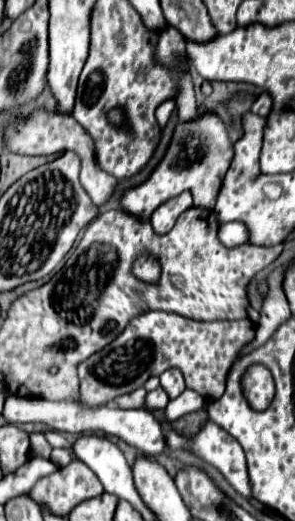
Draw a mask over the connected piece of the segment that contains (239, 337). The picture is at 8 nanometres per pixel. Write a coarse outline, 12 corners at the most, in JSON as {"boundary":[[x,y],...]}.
{"boundary":[[146,312],[78,366],[102,406],[170,368],[208,402],[226,388],[252,320]]}

